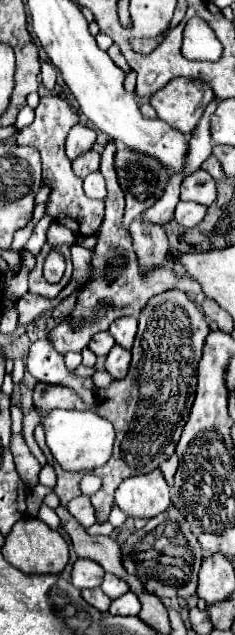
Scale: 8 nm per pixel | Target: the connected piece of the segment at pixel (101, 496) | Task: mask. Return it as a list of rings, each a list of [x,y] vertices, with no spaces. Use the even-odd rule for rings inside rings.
[[[165,290],[153,296],[139,314],[129,374],[123,380],[113,380],[107,390],[97,390],[93,404],[85,404],[81,396],[67,386],[37,382],[33,388],[33,406],[41,416],[47,416],[53,408],[91,410],[101,418],[107,418],[115,428],[115,444],[109,462],[91,472],[103,480],[99,492],[91,496],[99,524],[107,522],[113,508],[113,492],[125,478],[151,472],[175,454],[175,446],[195,400],[197,364],[207,334],[209,324],[191,298],[181,290]]]

